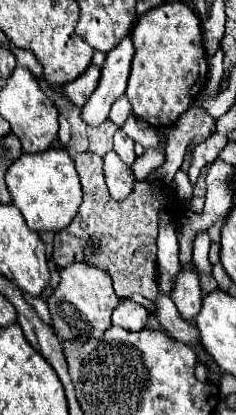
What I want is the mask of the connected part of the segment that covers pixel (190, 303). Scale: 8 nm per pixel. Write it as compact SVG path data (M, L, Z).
M180 272L174 280L174 292L170 292L172 302L176 304L182 318L192 320L202 306L202 290L198 272Z

